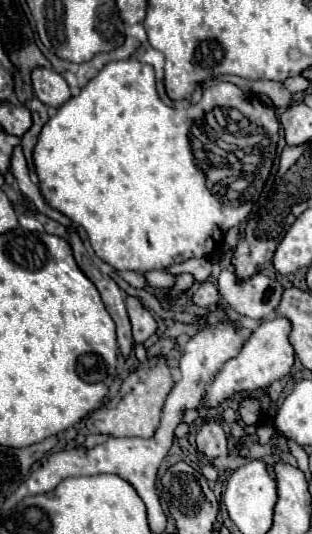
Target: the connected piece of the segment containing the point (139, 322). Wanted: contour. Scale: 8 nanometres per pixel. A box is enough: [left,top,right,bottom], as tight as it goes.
[127,295,153,343]

